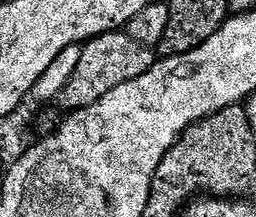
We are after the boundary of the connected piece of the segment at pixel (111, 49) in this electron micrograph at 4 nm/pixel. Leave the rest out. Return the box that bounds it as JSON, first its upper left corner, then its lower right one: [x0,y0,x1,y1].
[56,30,155,110]

